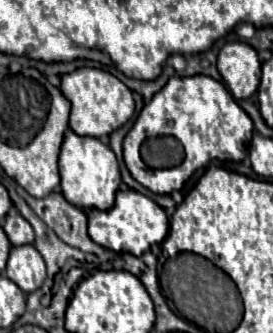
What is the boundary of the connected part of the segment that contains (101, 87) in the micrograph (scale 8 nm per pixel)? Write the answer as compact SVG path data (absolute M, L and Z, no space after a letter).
M79 68L71 74L65 74L61 78L61 92L71 102L69 126L79 136L93 136L93 138L107 136L117 128L121 128L133 116L135 110L131 90L113 74L97 68Z

